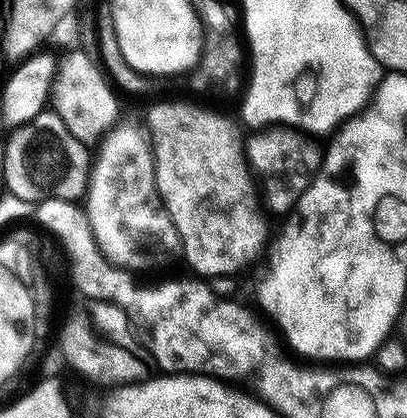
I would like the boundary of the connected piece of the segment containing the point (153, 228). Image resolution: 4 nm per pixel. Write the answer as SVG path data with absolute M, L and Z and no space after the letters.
M123 123L111 128L97 144L91 175L87 179L85 210L99 252L125 271L155 271L180 262L181 237L163 208L155 184L155 158L150 138L142 126Z

